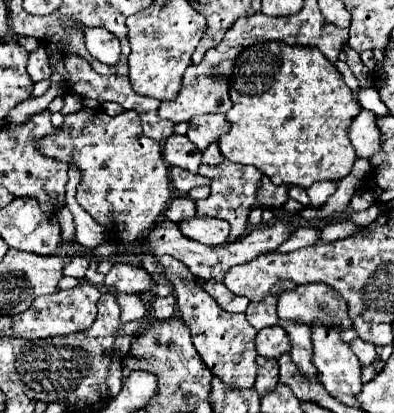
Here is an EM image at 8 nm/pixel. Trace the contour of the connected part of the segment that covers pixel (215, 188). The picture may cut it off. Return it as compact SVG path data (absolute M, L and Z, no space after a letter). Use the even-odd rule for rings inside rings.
M223 161L221 165L201 165L199 167L199 175L207 177L211 183L211 195L205 199L205 201L197 201L195 203L195 209L197 209L197 215L209 215L209 217L219 217L219 219L225 219L229 225L231 225L231 235L227 239L227 243L233 243L237 241L239 237L243 237L249 229L249 223L247 223L247 215L249 211L253 209L255 205L255 197L257 197L257 189L259 189L259 183L261 183L261 177L263 173L255 167L247 167L247 165L237 165L237 163L231 163L231 161Z

